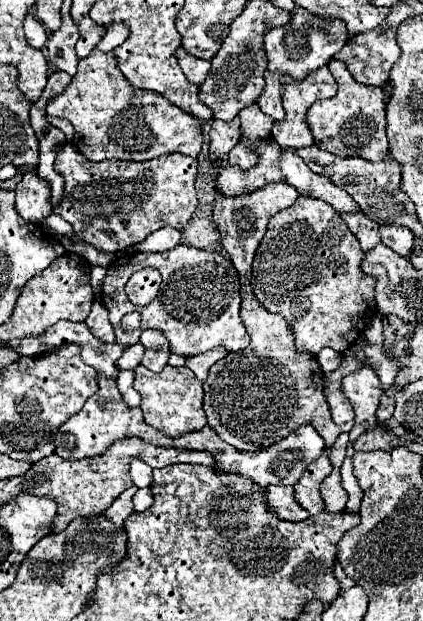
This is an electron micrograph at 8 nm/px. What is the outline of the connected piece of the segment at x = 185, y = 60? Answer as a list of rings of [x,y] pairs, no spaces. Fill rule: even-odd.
[[[177,48],[177,50],[175,50],[175,56],[177,56],[177,62],[179,62],[183,74],[189,78],[189,82],[193,82],[193,84],[199,86],[199,84],[207,78],[209,68],[211,68],[209,62],[199,60],[199,58],[193,58],[193,56],[187,54],[183,48]]]

